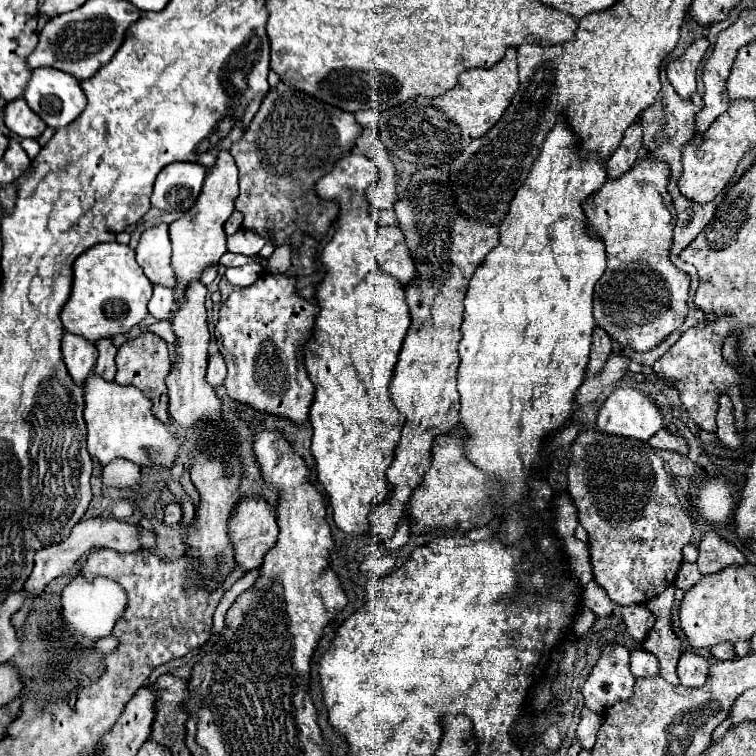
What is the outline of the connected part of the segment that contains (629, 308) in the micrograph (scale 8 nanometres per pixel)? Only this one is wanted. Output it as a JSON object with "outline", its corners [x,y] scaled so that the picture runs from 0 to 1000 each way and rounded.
{"outline":[[[852,209],[844,212],[820,235],[804,235],[802,243],[780,259],[783,267],[770,270],[778,299],[783,299],[799,317],[804,344],[804,352],[786,381],[786,423],[807,442],[807,447],[817,450],[823,460],[836,460],[844,466],[865,460],[886,439],[899,434],[910,410],[913,365],[897,357],[886,344],[889,304],[894,299],[894,288],[889,278],[889,259],[884,257],[884,235],[886,222],[878,214]]]}

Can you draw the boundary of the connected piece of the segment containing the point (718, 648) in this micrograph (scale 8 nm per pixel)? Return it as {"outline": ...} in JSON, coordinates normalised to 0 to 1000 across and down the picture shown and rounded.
{"outline":[[[955,849],[955,852],[942,854],[939,865],[947,868],[950,873],[968,873],[968,870],[974,870],[974,862],[971,862],[971,857],[968,857],[968,849]]]}

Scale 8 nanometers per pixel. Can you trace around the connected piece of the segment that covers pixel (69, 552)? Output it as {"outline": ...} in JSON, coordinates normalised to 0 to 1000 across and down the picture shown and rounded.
{"outline":[[[119,685],[119,688],[106,688],[95,706],[79,717],[69,720],[61,725],[53,725],[45,735],[45,754],[34,770],[37,783],[53,783],[58,780],[74,762],[95,751],[114,730],[124,725],[148,725],[153,730],[180,730],[180,728],[204,728],[204,712],[206,706],[201,701],[193,701],[185,693],[172,693],[172,690],[153,690],[151,685]]]}

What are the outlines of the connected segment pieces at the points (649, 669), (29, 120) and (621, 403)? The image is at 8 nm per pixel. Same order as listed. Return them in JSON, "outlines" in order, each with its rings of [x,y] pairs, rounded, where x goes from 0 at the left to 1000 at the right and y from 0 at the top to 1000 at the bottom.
{"outlines":[[[[839,857],[833,862],[833,876],[836,876],[836,892],[839,894],[862,897],[870,892],[870,873],[865,870],[865,865],[860,865],[849,857]]],[[[24,130],[21,135],[13,135],[5,146],[5,159],[8,167],[13,169],[13,175],[24,177],[26,183],[50,183],[61,164],[53,159],[53,153],[48,153],[40,140],[34,138],[34,132]]],[[[820,511],[799,529],[799,534],[788,550],[788,563],[804,574],[857,582],[862,574],[868,574],[873,566],[878,566],[878,548],[876,548],[876,540],[860,526],[857,519],[847,519],[847,513]]]]}

